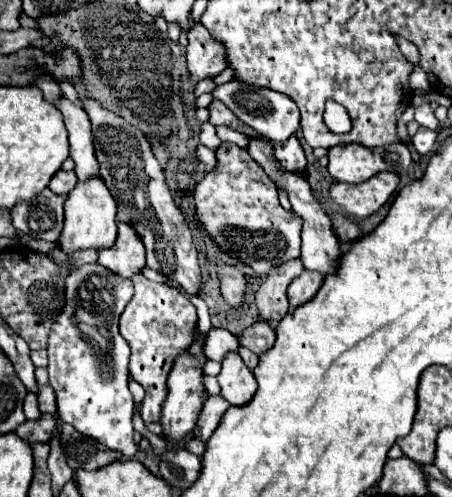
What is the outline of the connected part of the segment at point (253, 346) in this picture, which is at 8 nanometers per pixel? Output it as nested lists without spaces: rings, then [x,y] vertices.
[[[264,320],[254,322],[250,328],[244,330],[244,334],[240,336],[240,344],[246,346],[248,350],[252,350],[254,354],[262,354],[268,352],[274,346],[276,334],[274,328],[270,324],[266,324]]]

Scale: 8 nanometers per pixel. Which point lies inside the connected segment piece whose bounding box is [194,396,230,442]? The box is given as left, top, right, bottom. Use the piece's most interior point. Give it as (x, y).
(215, 406)

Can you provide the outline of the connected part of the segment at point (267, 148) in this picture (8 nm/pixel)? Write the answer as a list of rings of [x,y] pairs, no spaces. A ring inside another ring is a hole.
[[[248,138],[248,154],[264,168],[264,172],[272,178],[272,182],[276,182],[276,186],[280,190],[284,190],[288,194],[288,200],[292,204],[292,210],[302,218],[304,226],[302,226],[302,252],[300,252],[300,260],[304,264],[304,268],[308,270],[316,270],[320,274],[328,274],[336,268],[336,260],[340,256],[340,248],[338,248],[338,240],[336,234],[332,232],[332,220],[328,218],[328,214],[322,210],[322,206],[316,202],[310,184],[304,176],[300,174],[290,174],[288,170],[284,170],[280,166],[280,162],[274,158],[274,144],[270,140],[256,140],[256,138]]]

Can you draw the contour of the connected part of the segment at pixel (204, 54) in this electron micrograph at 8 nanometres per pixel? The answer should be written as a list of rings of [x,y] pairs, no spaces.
[[[196,24],[188,34],[188,72],[192,82],[212,78],[226,68],[226,54],[218,40],[214,40],[202,24]]]

